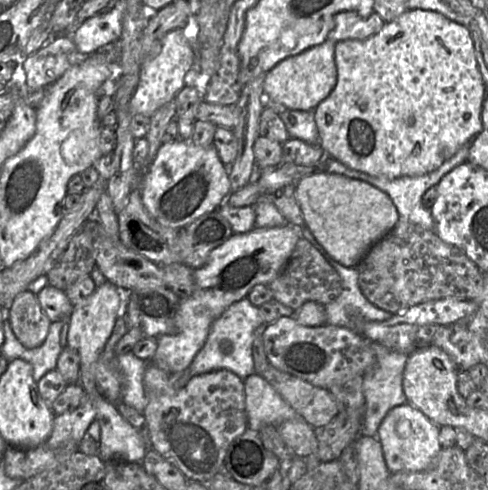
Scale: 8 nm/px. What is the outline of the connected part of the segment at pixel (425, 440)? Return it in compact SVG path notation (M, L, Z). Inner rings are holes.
M406 403L393 408L381 423L374 438L379 439L386 465L393 473L424 471L431 468L441 450L440 427L419 409Z

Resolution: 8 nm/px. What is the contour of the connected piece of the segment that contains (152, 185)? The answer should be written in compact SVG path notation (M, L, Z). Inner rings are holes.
M188 139L163 143L142 177L140 196L148 213L161 225L181 228L219 208L230 194L229 169L210 144L199 146Z

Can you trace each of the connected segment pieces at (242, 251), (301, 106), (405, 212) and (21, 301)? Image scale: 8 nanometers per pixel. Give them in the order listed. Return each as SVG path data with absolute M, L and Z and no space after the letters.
M290 223L280 227L253 228L233 234L212 250L206 262L193 270L195 290L183 298L173 316L175 330L157 337L157 349L148 361L170 373L180 373L190 366L207 340L215 320L234 302L247 297L256 285L268 285L285 268L297 241L301 227Z
M326 40L274 66L264 76L265 101L269 99L283 104L288 110L314 110L331 93L337 83L336 43Z
M469 141L463 147L461 147L454 156L452 156L449 160L444 162L438 169L425 175L416 177L403 176L394 179L389 179L385 177L372 176L364 172L350 169L347 166L343 165L341 162L332 158L326 158L321 161L321 170L324 170L329 173L341 174L350 178L370 183L371 185L379 188L380 190L388 194L388 196L391 198L391 200L397 208L397 211L399 213L399 219L406 219L414 224L422 226L425 229L433 229L434 219L431 210L430 208L424 206L422 202L422 197L429 188L431 188L434 185L437 185L444 175L446 175L454 167L468 160L471 142L472 141Z
M28 290L13 299L6 319L16 338L26 348L41 346L52 323L41 308L37 295Z

